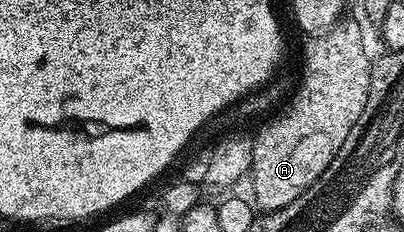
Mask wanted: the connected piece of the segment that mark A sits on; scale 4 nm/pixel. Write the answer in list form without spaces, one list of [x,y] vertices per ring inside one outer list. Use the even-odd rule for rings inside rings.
[[[341,18],[330,30],[313,35],[304,48],[304,73],[286,103],[277,111],[273,120],[268,120],[254,132],[252,145],[252,171],[250,182],[257,188],[261,204],[265,207],[288,203],[297,193],[313,185],[317,176],[325,175],[333,167],[336,155],[344,148],[351,132],[357,131],[356,123],[362,118],[362,109],[370,94],[370,55],[364,49],[364,32],[356,20]]]

